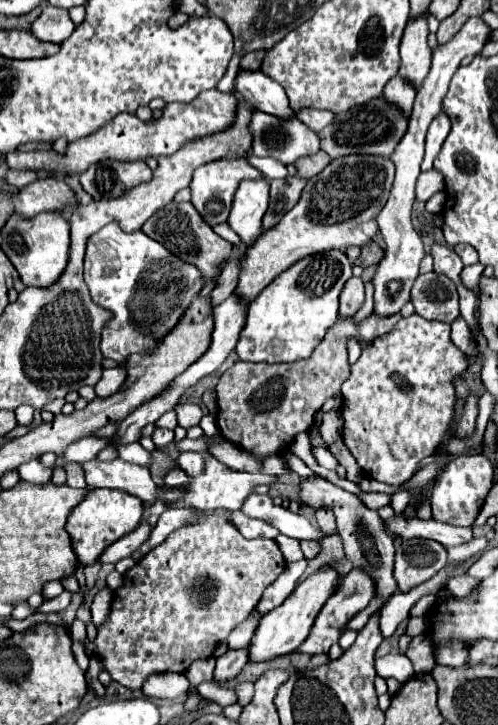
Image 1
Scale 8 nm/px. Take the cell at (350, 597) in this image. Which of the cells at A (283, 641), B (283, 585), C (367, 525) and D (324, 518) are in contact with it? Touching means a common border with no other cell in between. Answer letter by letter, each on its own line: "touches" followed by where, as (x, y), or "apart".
A: touches (314, 621)
B: apart
C: touches (370, 575)
D: apart

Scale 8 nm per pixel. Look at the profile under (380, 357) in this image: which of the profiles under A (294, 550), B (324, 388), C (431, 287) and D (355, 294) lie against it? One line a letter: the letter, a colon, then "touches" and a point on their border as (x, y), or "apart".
A: apart
B: touches (389, 331)
C: touches (432, 320)
D: apart

